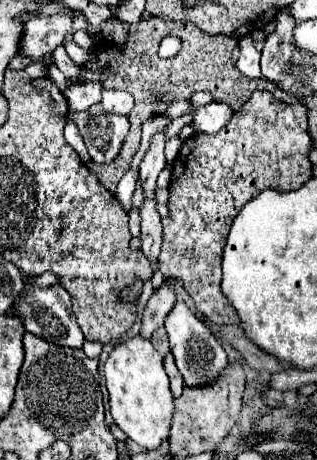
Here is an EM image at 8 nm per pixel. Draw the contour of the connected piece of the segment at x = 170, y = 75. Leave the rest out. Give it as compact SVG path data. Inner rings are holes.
M153 16L149 20L141 20L137 24L129 26L129 36L125 44L115 46L107 44L103 38L99 40L99 46L95 46L93 54L95 58L85 62L81 66L79 76L71 84L79 82L101 82L103 88L113 90L129 90L129 94L135 98L135 108L129 116L131 130L123 142L123 148L113 164L95 164L89 162L87 168L99 178L99 182L113 194L117 188L117 182L123 178L123 174L129 170L131 158L139 148L141 138L141 122L153 116L163 116L167 112L167 106L173 100L189 100L195 92L209 92L215 102L223 102L231 106L233 110L239 110L241 104L255 92L255 90L267 90L275 98L283 96L285 92L271 84L269 80L251 80L243 76L235 64L231 61L233 50L238 45L238 39L233 36L211 36L201 32L193 22L169 22L165 18ZM175 36L181 40L181 50L173 58L159 58L157 50L161 44L161 38Z

